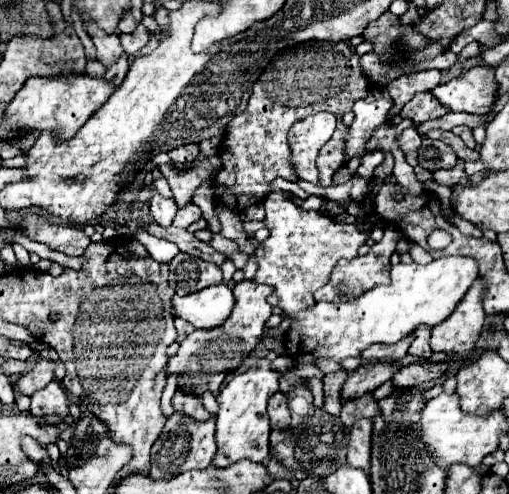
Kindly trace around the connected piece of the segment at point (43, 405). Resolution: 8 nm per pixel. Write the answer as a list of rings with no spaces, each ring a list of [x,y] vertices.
[[[58,381],[48,383],[44,389],[38,389],[32,395],[32,405],[30,405],[32,415],[46,415],[46,413],[68,413],[68,395],[60,387]]]

